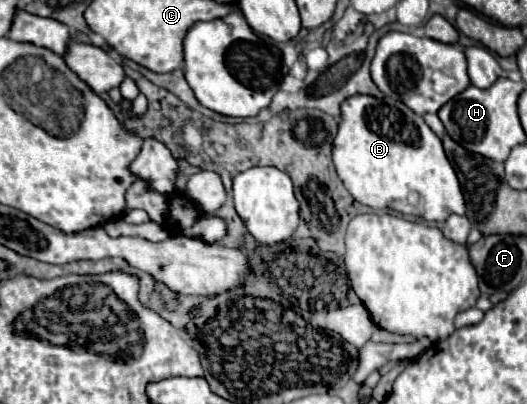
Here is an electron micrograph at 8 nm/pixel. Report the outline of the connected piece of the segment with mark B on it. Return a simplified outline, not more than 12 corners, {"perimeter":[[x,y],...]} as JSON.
{"perimeter":[[350,96],[332,160],[364,206],[444,222],[464,196],[404,102]]}

